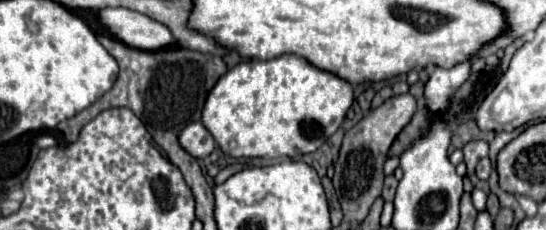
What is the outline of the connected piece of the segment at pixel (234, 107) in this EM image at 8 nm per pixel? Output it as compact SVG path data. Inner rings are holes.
M280 56L274 60L240 62L228 70L212 88L202 110L202 122L222 148L234 158L282 158L318 150L342 124L354 102L352 86L332 72L320 70L300 56Z

